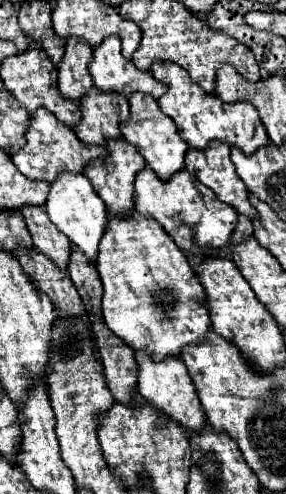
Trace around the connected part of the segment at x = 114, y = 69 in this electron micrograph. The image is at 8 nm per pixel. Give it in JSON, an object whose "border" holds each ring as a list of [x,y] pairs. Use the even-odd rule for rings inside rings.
{"border":[[[117,35],[105,37],[93,49],[89,73],[99,89],[117,91],[125,97],[129,97],[135,91],[143,91],[159,99],[163,93],[167,93],[165,83],[155,81],[149,71],[137,69],[131,59],[125,59],[121,55],[121,39]]]}

